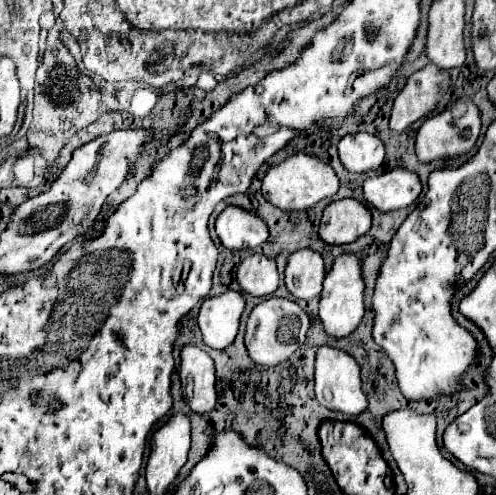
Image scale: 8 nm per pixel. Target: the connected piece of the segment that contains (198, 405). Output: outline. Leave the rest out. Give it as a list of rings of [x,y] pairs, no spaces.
[[[184,346],[180,358],[182,392],[188,406],[198,414],[210,412],[218,398],[214,360],[198,346]]]

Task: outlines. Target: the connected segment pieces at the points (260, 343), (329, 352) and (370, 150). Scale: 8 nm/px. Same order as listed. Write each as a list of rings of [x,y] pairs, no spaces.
[[[272,296],[272,298],[260,302],[250,312],[248,328],[246,328],[246,336],[244,336],[250,358],[262,366],[276,366],[276,364],[288,360],[290,354],[294,354],[304,344],[310,322],[312,320],[310,320],[308,312],[292,298]]]
[[[320,346],[316,350],[316,400],[348,416],[360,416],[366,410],[368,398],[362,392],[360,366],[346,350],[334,346]]]
[[[370,132],[346,134],[338,144],[340,160],[350,172],[366,172],[382,166],[386,158],[386,148],[380,136]]]

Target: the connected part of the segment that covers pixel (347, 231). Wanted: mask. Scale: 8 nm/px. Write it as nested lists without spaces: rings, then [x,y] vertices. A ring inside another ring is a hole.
[[[356,198],[334,200],[324,208],[320,238],[328,244],[350,244],[370,228],[370,208]]]

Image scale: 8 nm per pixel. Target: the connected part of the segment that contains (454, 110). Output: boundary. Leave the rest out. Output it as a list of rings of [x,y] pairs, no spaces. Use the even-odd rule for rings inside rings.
[[[458,98],[452,104],[456,106],[446,106],[442,112],[426,118],[424,124],[420,126],[416,136],[416,154],[420,162],[434,162],[438,158],[456,158],[468,154],[474,148],[480,134],[480,112],[470,98]],[[460,104],[468,104],[468,106],[460,106]]]

